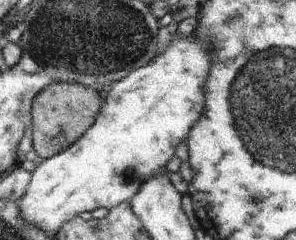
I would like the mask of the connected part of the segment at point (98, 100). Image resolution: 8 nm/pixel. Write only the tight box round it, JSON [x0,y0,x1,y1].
[32,83,104,160]

